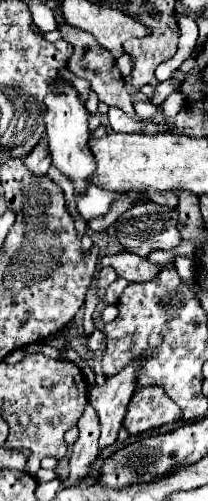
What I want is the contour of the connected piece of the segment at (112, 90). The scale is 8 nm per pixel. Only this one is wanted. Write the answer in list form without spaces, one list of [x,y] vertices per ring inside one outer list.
[[[63,24],[61,26],[61,34],[63,34],[63,40],[71,42],[75,46],[75,52],[73,52],[73,58],[69,58],[69,70],[79,76],[79,78],[85,78],[91,82],[91,88],[97,92],[99,100],[105,102],[107,106],[115,106],[115,108],[121,108],[125,110],[131,118],[137,118],[135,112],[133,112],[133,102],[131,102],[131,96],[129,92],[125,90],[123,86],[123,76],[121,72],[117,70],[115,66],[115,58],[103,48],[97,44],[97,40],[93,38],[93,34],[89,32],[83,32],[79,28],[73,28],[69,24]]]

